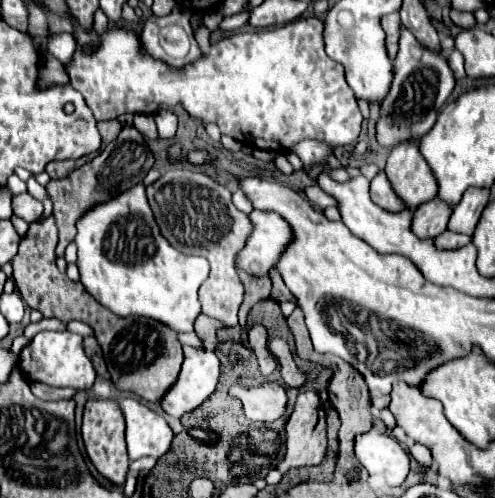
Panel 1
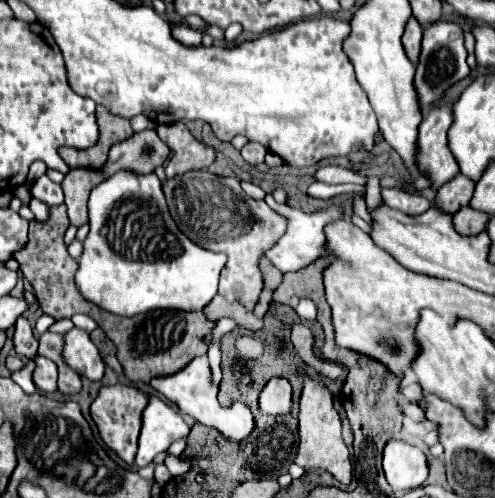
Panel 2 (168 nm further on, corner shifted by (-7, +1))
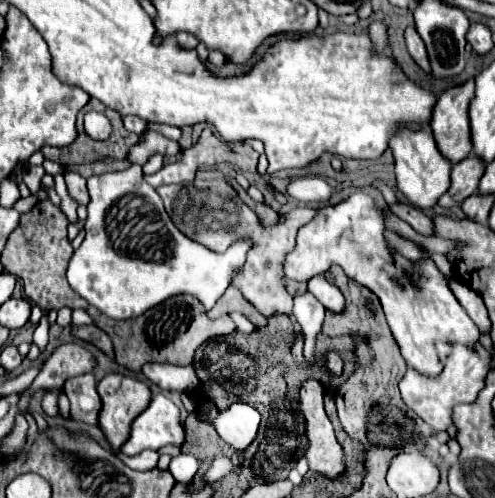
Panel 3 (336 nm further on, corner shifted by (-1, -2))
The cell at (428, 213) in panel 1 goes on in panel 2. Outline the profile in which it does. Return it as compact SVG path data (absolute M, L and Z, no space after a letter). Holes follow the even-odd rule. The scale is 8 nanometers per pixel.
M457 174L453 180L449 180L447 184L443 184L443 188L437 190L435 196L435 208L445 212L445 214L455 214L461 208L465 208L473 196L473 188L475 184L471 184L471 180L465 180L463 174Z

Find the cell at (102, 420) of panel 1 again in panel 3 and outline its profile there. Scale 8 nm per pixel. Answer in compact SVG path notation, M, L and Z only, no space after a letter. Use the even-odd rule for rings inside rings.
M109 373L105 375L99 385L97 385L97 391L103 399L103 407L101 407L101 429L107 437L107 441L111 443L113 449L119 449L123 439L129 437L129 431L131 431L131 423L133 419L147 409L149 401L151 401L151 389L147 387L147 383L135 379L135 377L127 377L127 375L121 375L121 373Z

